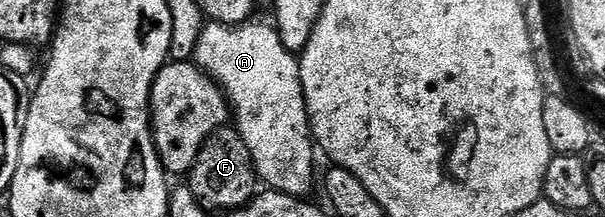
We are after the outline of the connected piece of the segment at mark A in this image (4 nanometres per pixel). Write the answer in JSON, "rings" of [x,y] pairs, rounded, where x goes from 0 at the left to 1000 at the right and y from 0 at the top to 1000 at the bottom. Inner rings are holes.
{"rings":[[[408,106],[402,120],[339,111],[326,198],[322,295],[367,396],[382,475],[388,581],[418,724],[421,793],[445,866],[479,903],[502,908],[519,834],[519,705],[522,659],[507,521],[494,267],[469,217],[458,138],[436,115]]]}

